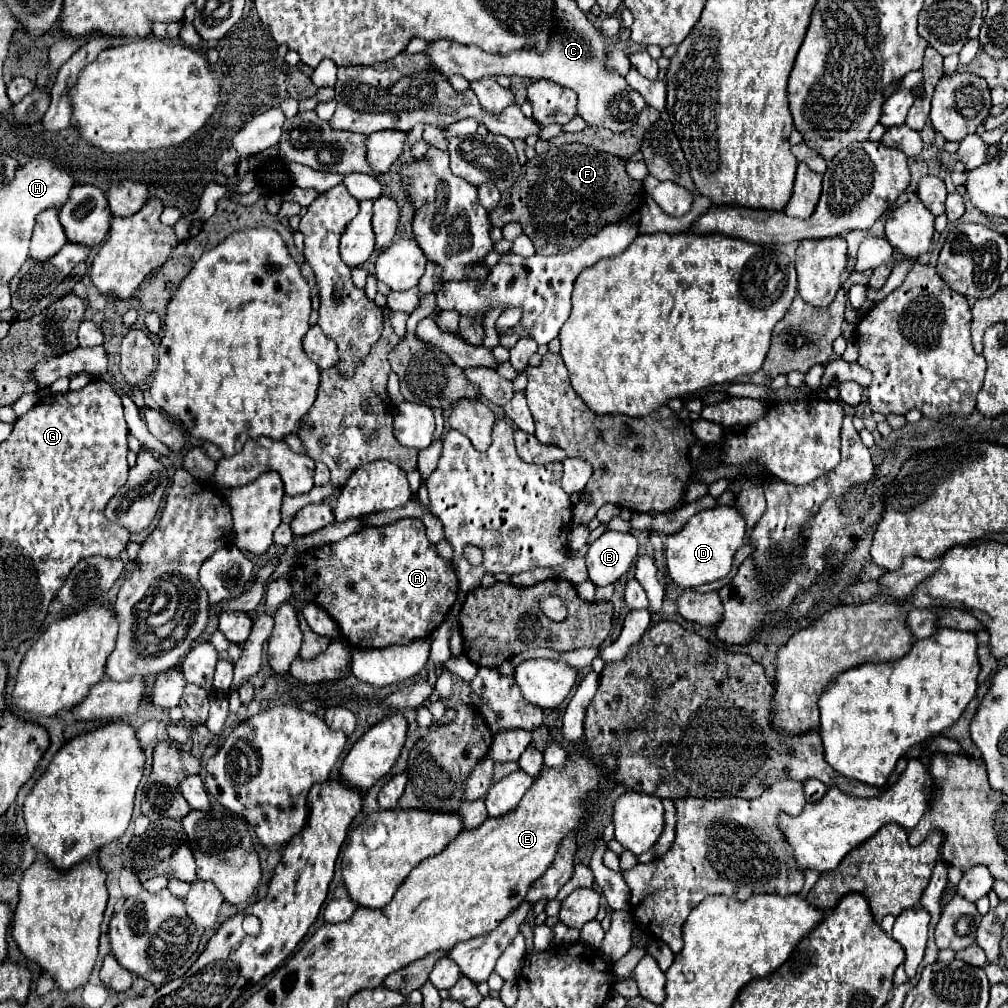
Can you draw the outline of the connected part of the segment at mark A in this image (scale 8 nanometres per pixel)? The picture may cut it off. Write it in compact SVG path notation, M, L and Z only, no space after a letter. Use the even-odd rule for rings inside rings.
M398 519L382 527L360 529L338 543L328 543L304 557L298 557L290 575L294 575L294 593L306 603L312 603L316 597L316 605L326 609L338 623L344 639L348 637L352 645L362 649L388 647L396 643L404 645L412 639L428 637L436 627L440 627L440 623L444 623L458 597L454 567L436 553L436 545L428 541L426 527L420 519Z

